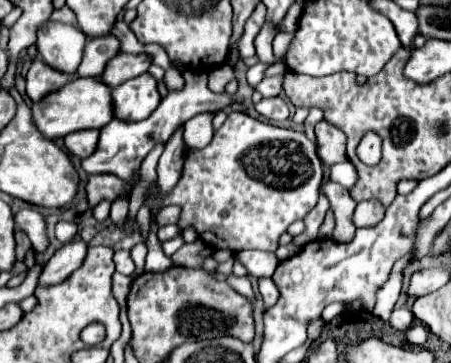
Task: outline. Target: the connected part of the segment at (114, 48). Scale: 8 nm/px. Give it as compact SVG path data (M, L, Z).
M101 35L101 39L91 39L85 47L85 57L77 69L77 75L97 77L103 73L105 63L119 53L119 41L113 35Z

